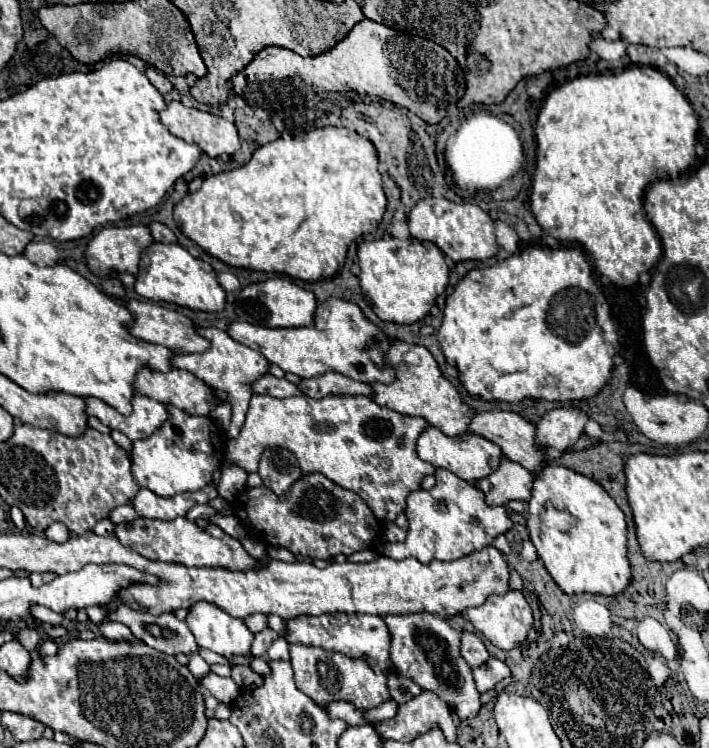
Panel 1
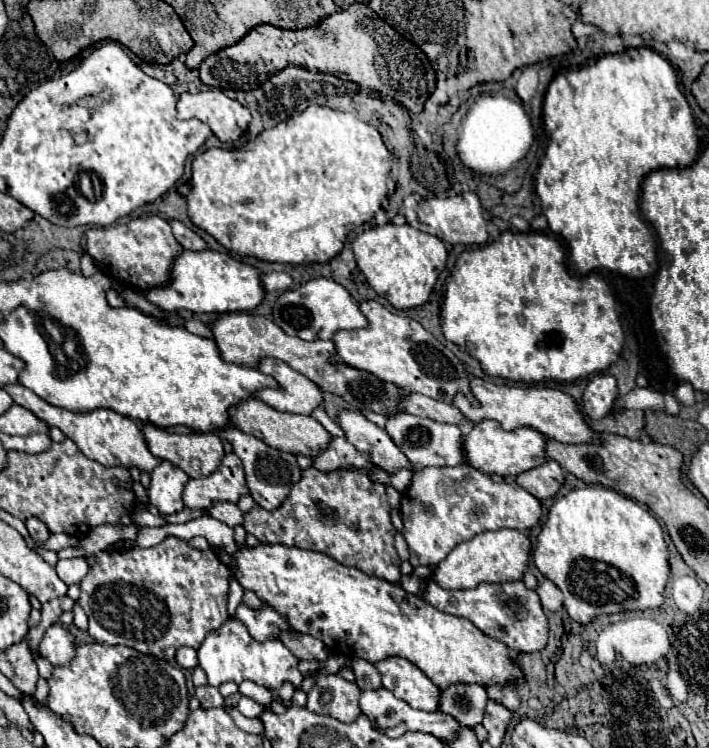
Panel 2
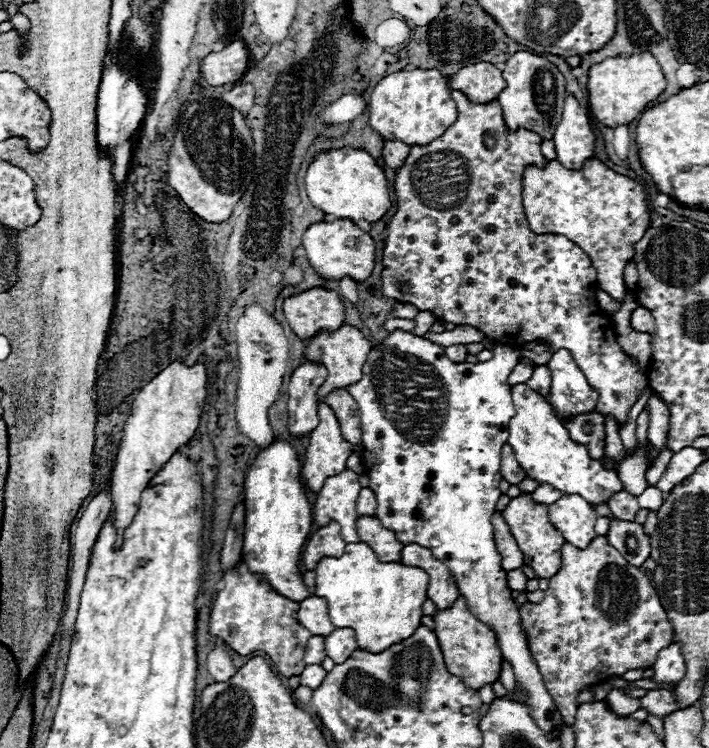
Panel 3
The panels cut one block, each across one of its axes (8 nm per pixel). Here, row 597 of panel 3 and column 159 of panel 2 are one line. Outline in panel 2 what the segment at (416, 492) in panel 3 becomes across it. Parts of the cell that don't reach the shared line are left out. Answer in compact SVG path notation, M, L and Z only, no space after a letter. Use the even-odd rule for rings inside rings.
M162 460L152 472L152 482L148 488L148 498L160 514L176 514L184 508L182 492L188 482L188 474L178 466Z

